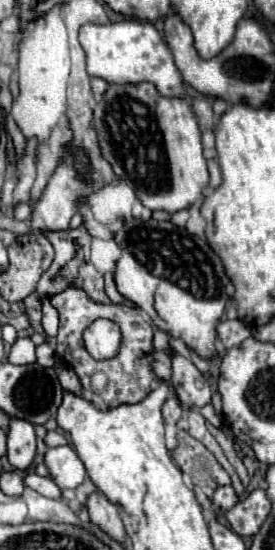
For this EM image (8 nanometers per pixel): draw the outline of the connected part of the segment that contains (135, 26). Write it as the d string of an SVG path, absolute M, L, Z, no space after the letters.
M125 18L109 24L83 24L79 28L79 42L87 56L89 76L117 84L123 84L125 80L133 84L145 80L155 84L161 96L185 96L181 74L173 64L173 56L151 22Z

